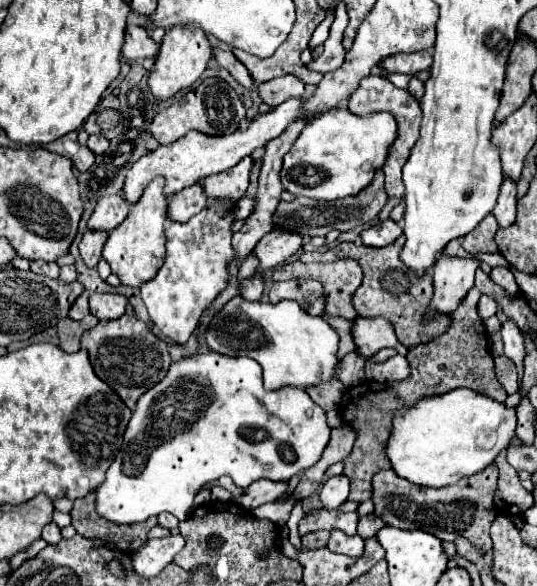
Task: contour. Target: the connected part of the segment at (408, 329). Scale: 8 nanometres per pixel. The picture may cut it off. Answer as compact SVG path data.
M397 240L383 248L369 248L365 244L353 244L353 242L341 242L335 248L329 248L325 252L303 252L301 262L337 262L341 258L353 258L363 268L363 284L353 294L353 308L359 316L385 316L389 324L393 324L395 334L401 344L407 348L429 342L435 336L443 334L445 328L449 328L449 316L443 312L433 314L429 320L427 308L433 298L433 280L425 272L425 276L417 276L415 272L409 272L405 264L401 264L401 248L403 242Z

